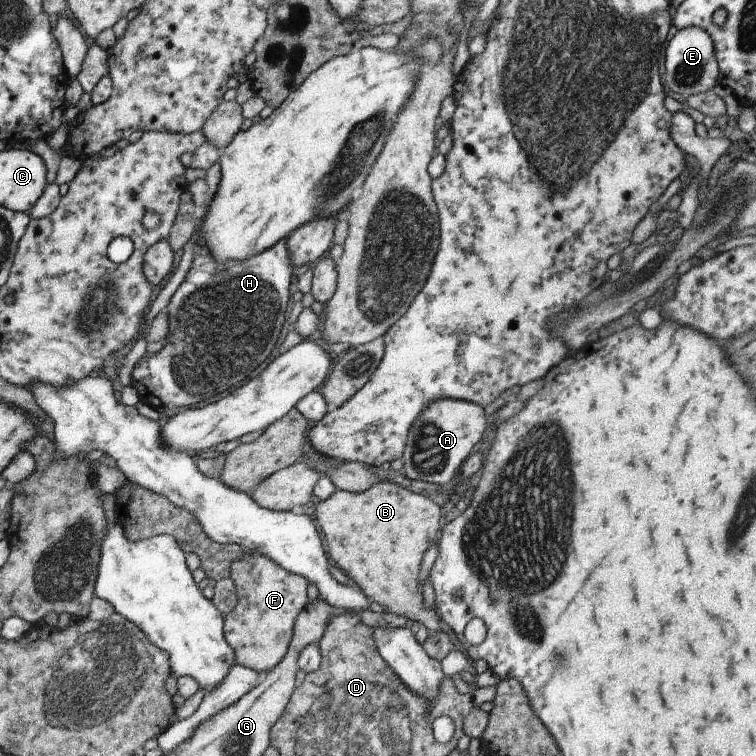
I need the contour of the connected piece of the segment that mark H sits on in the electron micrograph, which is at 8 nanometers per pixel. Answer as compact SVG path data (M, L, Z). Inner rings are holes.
M287 239L275 244L258 256L245 261L216 261L205 243L199 246L192 268L180 284L166 310L169 314L169 331L166 344L153 355L145 355L136 362L131 374L131 386L136 388L139 400L152 408L174 410L200 404L212 396L228 392L236 384L248 380L254 370L268 360L278 342L286 308L290 302L292 269Z

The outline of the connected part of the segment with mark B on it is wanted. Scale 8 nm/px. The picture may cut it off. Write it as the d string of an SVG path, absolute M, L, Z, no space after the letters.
M386 481L378 482L361 493L338 490L316 505L316 522L324 534L328 556L344 570L351 583L358 586L370 600L378 602L386 612L408 618L412 627L422 624L429 632L439 631L438 615L433 607L426 605L422 597L420 566L426 550L439 538L446 512L428 497Z

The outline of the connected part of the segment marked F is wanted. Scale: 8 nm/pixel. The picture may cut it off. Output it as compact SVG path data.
M250 551L240 558L236 558L231 564L230 578L233 579L237 589L238 602L234 610L224 616L224 636L234 649L236 664L266 673L276 667L286 654L298 613L302 612L309 602L306 596L309 580L283 569L282 566L263 554Z

